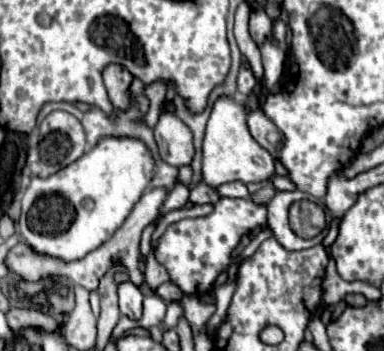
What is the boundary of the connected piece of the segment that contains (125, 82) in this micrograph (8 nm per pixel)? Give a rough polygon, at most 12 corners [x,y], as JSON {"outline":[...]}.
{"outline":[[119,64],[103,72],[109,100],[117,110],[131,106],[133,76]]}

